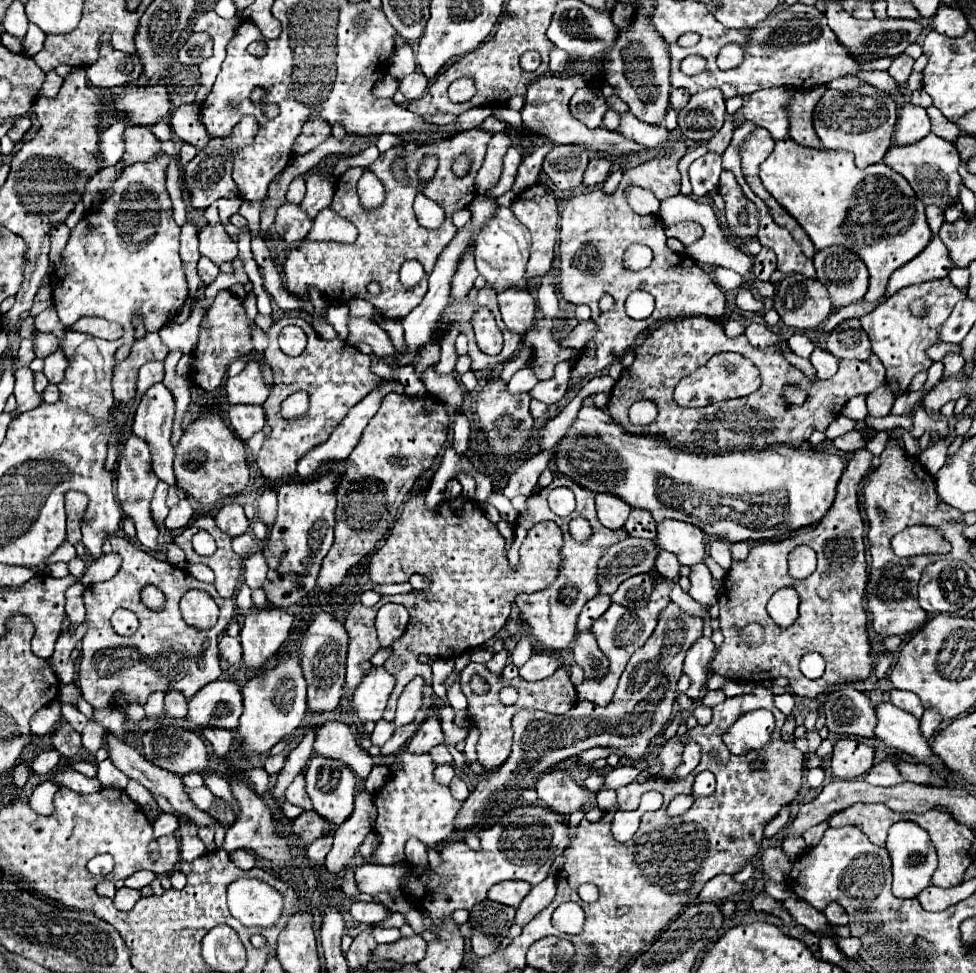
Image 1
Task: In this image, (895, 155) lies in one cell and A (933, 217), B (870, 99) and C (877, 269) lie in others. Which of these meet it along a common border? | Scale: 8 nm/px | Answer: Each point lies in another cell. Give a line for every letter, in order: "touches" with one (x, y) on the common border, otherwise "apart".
A: touches (935, 204)
B: touches (885, 153)
C: touches (906, 180)

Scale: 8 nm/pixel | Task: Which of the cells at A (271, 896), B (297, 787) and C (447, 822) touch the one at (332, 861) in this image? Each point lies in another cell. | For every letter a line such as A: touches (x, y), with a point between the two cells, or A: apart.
A: apart
B: apart
C: touches (376, 811)

